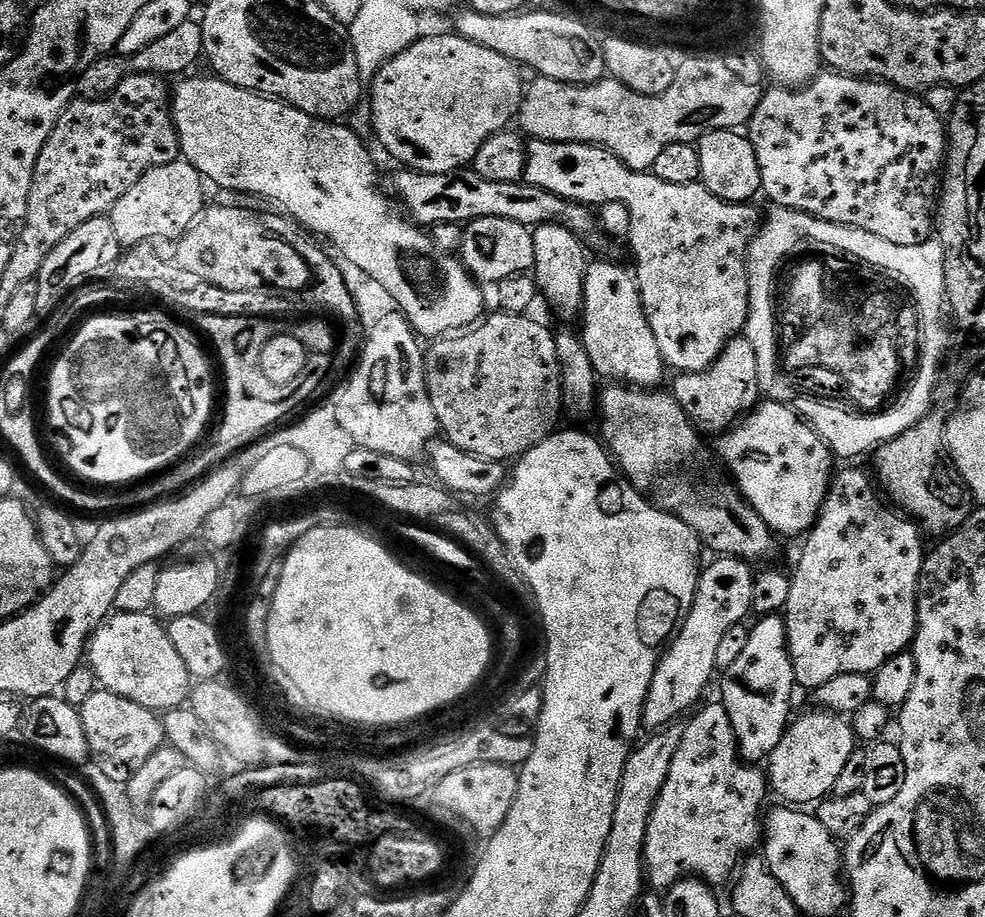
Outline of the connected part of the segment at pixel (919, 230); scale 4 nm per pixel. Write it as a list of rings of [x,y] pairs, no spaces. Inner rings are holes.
[[[831,70],[821,71],[815,80],[809,80],[803,86],[772,87],[761,96],[751,120],[746,125],[746,135],[752,141],[754,153],[758,158],[763,195],[768,195],[776,203],[777,209],[789,208],[792,212],[804,212],[807,216],[813,216],[815,220],[870,230],[870,234],[878,234],[878,238],[886,238],[886,242],[894,242],[898,246],[918,246],[922,242],[933,239],[934,213],[938,208],[938,193],[942,188],[942,169],[946,164],[946,124],[930,105],[926,104],[919,95],[905,92],[895,84],[875,78],[845,76],[843,72]]]

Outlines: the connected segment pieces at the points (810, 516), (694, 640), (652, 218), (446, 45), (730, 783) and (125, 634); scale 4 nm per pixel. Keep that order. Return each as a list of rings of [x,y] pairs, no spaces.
[[[771,398],[757,403],[756,407],[753,408],[751,412],[741,416],[727,432],[723,433],[723,435],[719,437],[720,456],[724,459],[725,466],[732,471],[733,477],[731,476],[731,479],[734,481],[736,487],[740,489],[740,493],[743,494],[744,501],[758,513],[762,518],[762,522],[766,522],[766,526],[771,528],[777,537],[783,538],[783,536],[797,536],[797,538],[800,538],[816,525],[816,519],[820,517],[820,511],[824,505],[824,499],[828,497],[828,485],[831,484],[832,477],[834,475],[834,467],[832,468],[834,457],[828,448],[827,442],[809,426],[808,421],[800,415],[799,411],[797,411],[795,407],[787,408],[786,405],[787,403]]]
[[[722,556],[713,561],[709,568],[707,565],[701,571],[692,609],[656,663],[644,703],[644,724],[652,730],[667,728],[669,724],[679,721],[683,712],[691,713],[701,703],[700,695],[704,687],[711,682],[712,675],[714,680],[718,672],[714,657],[722,643],[722,634],[726,634],[730,626],[744,624],[752,612],[753,565],[733,556]]]
[[[529,139],[526,144],[526,166],[524,167],[523,183],[533,184],[539,188],[550,190],[550,194],[558,194],[567,200],[573,200],[576,204],[585,206],[599,206],[608,202],[620,202],[629,211],[632,219],[630,242],[632,252],[636,255],[636,268],[634,275],[636,284],[640,287],[640,301],[644,307],[646,318],[650,322],[650,330],[654,330],[654,338],[658,338],[658,350],[662,350],[662,358],[673,373],[687,374],[690,372],[704,372],[722,354],[722,350],[740,333],[748,327],[748,253],[750,245],[757,235],[760,216],[752,209],[751,203],[728,204],[722,198],[715,197],[703,184],[675,184],[674,182],[662,182],[662,178],[653,176],[651,171],[636,172],[633,168],[627,168],[618,157],[596,144],[567,144],[566,142],[550,142],[549,140]]]
[[[455,34],[449,36],[421,35],[408,49],[402,50],[392,60],[388,60],[381,66],[380,71],[371,79],[372,85],[372,131],[375,139],[380,139],[380,144],[400,163],[405,169],[426,174],[446,174],[447,172],[459,172],[465,166],[471,165],[476,159],[478,150],[486,138],[493,136],[495,132],[503,132],[509,127],[508,124],[517,119],[520,110],[520,101],[524,99],[525,85],[520,85],[521,69],[513,61],[508,60],[502,54],[490,50],[486,46],[478,46],[473,40],[467,40]]]
[[[719,702],[706,704],[691,717],[691,719],[693,718],[692,721],[687,721],[684,724],[682,746],[678,746],[678,754],[674,754],[674,762],[670,762],[670,774],[666,778],[666,786],[662,786],[662,790],[658,794],[658,802],[650,814],[648,833],[646,834],[646,842],[644,843],[644,863],[646,865],[647,883],[656,890],[667,890],[685,877],[696,877],[711,886],[719,886],[718,884],[724,883],[727,885],[737,875],[745,854],[753,851],[755,844],[757,847],[762,838],[762,811],[760,812],[760,810],[764,804],[766,794],[768,795],[767,777],[761,769],[742,763],[740,759],[740,747],[736,745],[736,739],[734,738],[734,726],[730,726],[730,718],[726,714],[724,705]]]
[[[116,612],[96,628],[86,649],[87,667],[93,668],[99,687],[105,692],[113,692],[122,698],[130,698],[130,702],[138,702],[138,706],[146,706],[150,711],[163,714],[172,708],[183,708],[189,703],[194,687],[190,670],[186,670],[186,662],[178,655],[174,642],[170,642],[168,629],[155,615],[126,614]]]

